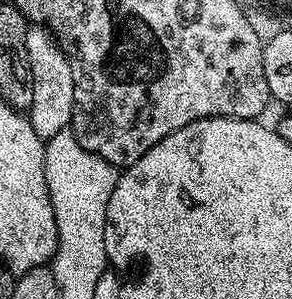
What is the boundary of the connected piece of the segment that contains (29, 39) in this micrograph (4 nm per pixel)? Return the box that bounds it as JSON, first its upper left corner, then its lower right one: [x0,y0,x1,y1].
[25,24,75,140]

